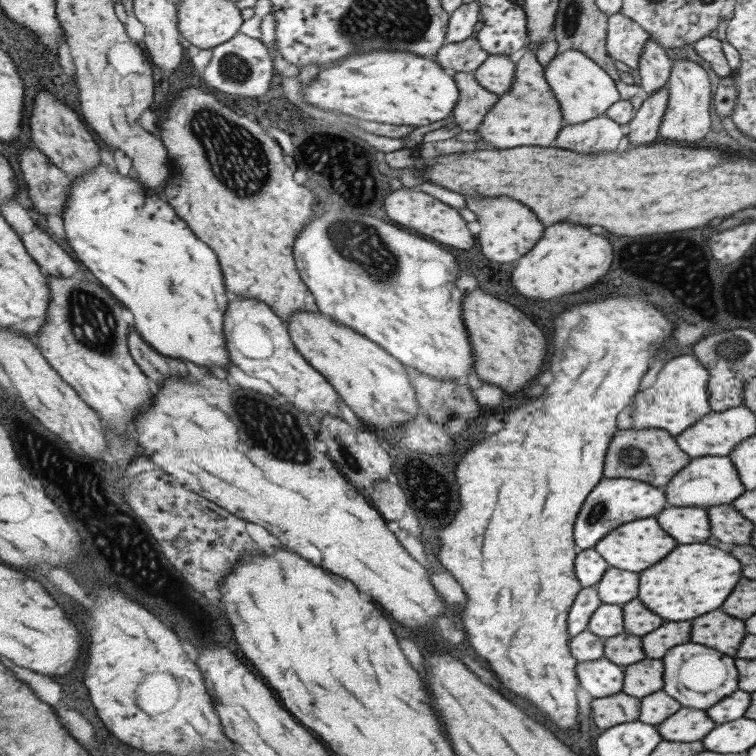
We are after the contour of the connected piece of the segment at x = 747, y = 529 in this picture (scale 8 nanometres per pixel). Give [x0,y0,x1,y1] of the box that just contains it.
[707,504,755,544]

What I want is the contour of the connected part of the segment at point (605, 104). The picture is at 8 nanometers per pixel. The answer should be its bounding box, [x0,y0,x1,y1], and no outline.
[543,49,619,125]

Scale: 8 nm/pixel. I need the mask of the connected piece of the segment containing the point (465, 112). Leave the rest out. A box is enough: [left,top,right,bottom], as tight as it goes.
[451,72,498,130]

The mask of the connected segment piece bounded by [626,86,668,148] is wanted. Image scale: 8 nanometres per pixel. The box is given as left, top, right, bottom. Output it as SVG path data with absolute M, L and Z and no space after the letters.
M663 86L660 90L647 95L639 109L635 111L633 118L628 122L629 131L626 136L629 148L648 145L657 138L661 116L667 106L667 95L667 88Z

